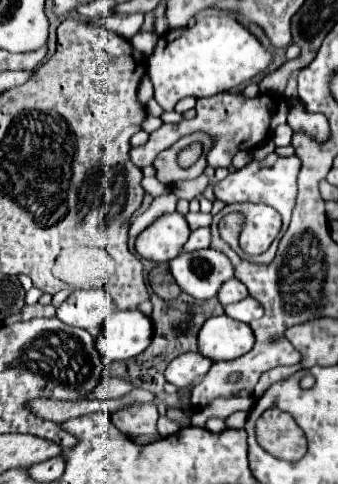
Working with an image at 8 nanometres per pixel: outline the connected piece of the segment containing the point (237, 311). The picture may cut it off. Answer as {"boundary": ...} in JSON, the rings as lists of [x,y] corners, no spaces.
{"boundary":[[[250,296],[246,300],[238,302],[238,304],[228,304],[224,308],[224,312],[228,316],[232,316],[234,320],[240,320],[240,322],[246,322],[246,324],[252,322],[252,320],[256,320],[256,318],[260,318],[264,314],[260,302],[254,300],[254,298],[250,298]]]}

